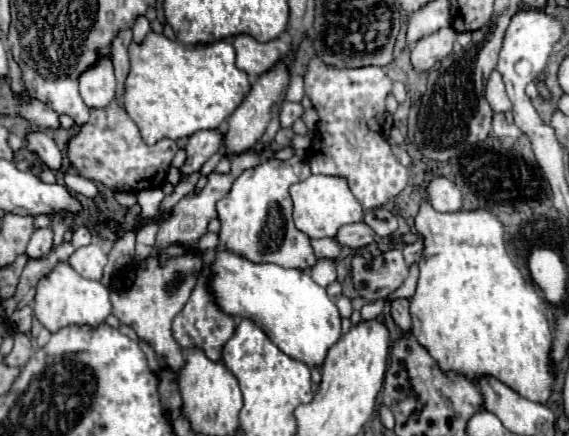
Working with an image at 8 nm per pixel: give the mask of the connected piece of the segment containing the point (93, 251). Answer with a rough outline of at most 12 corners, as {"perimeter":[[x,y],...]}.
{"perimeter":[[98,244],[78,248],[70,266],[84,278],[100,280],[106,254]]}

